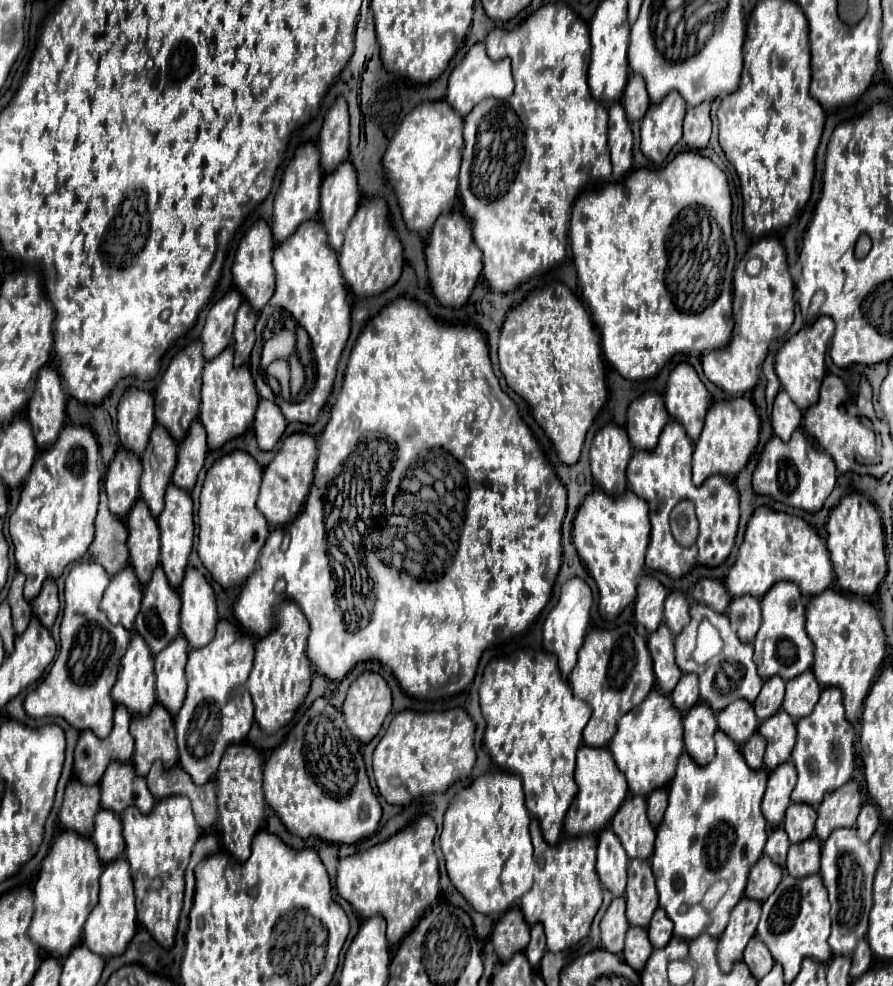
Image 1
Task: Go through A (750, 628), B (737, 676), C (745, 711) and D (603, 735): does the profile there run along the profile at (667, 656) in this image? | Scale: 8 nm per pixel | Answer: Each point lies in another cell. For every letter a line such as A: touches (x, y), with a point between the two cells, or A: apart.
A: apart
B: touches (674, 655)
C: apart
D: touches (651, 660)

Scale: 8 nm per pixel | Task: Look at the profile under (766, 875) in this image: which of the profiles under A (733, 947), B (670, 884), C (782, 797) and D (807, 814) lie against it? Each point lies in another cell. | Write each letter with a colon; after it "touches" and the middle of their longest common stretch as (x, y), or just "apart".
A: touches (753, 898)
B: touches (749, 871)
C: apart
D: apart

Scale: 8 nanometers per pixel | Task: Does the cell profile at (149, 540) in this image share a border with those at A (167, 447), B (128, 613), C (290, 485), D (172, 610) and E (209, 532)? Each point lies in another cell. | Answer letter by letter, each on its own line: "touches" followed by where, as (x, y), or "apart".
A: touches (147, 506)
B: touches (135, 574)
C: apart
D: touches (152, 574)
E: apart

